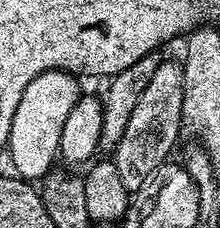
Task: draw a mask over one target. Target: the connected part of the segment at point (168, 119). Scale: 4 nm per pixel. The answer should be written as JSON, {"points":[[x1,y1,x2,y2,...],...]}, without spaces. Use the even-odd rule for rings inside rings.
{"points":[[163,61,156,73,153,74,153,77,149,80,149,85,146,86,144,93,141,94,140,101,137,102,137,105,134,106,133,115,129,119,129,123,125,128,124,136,121,137,120,143,117,144,113,150,113,162,117,165,117,173,121,173,121,181,125,185,125,189,129,193,137,192,141,189,141,185,153,174,156,169,161,166,161,164,168,162,172,158,171,150,175,147,175,142,179,139,179,131,181,135,181,128,183,127,183,110,181,109,181,101,183,100,183,68,178,62,169,63,169,61]]}

